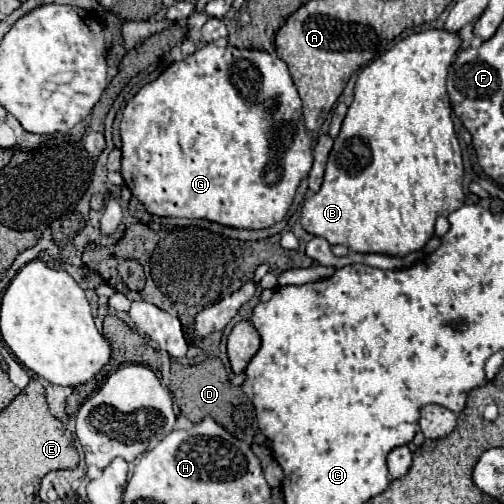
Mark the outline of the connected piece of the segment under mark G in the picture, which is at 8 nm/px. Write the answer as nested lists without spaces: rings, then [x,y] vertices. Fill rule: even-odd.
[[[205,44],[203,48],[199,48],[185,60],[173,62],[153,82],[145,84],[127,102],[127,106],[123,110],[121,140],[123,140],[121,174],[123,174],[125,186],[133,192],[135,198],[139,198],[145,204],[149,214],[177,216],[177,218],[205,218],[205,220],[217,222],[221,226],[231,226],[231,228],[241,228],[241,230],[263,230],[263,228],[269,228],[269,226],[281,222],[291,208],[291,202],[295,198],[295,192],[297,192],[301,180],[309,174],[311,164],[313,164],[313,146],[311,146],[311,138],[307,136],[307,130],[305,130],[301,98],[289,76],[287,64],[281,58],[271,56],[269,52],[239,50],[235,46],[221,48],[215,44]]]

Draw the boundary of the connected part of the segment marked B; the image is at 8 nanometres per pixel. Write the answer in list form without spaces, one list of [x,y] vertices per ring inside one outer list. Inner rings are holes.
[[[443,28],[421,30],[421,32],[415,32],[407,38],[403,38],[401,42],[397,42],[389,52],[385,52],[381,58],[377,58],[375,62],[371,62],[369,66],[365,66],[359,72],[357,82],[355,82],[355,100],[347,110],[347,116],[343,120],[339,136],[335,138],[335,146],[329,154],[329,162],[325,168],[325,178],[323,178],[321,190],[315,192],[311,198],[307,198],[303,204],[301,226],[305,228],[305,232],[325,238],[331,246],[343,244],[349,250],[361,252],[361,254],[385,252],[385,254],[393,254],[393,256],[405,256],[405,254],[415,252],[425,246],[425,242],[433,236],[435,220],[439,216],[449,216],[451,212],[461,208],[461,204],[465,202],[463,188],[461,188],[463,186],[463,158],[461,158],[461,146],[455,136],[455,128],[453,128],[453,120],[451,120],[451,106],[449,106],[449,98],[447,98],[447,90],[445,90],[445,78],[447,78],[449,66],[457,54],[459,46],[461,46],[461,36],[457,32],[449,32]]]

